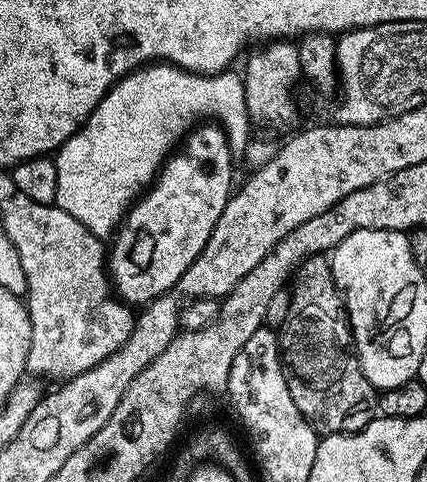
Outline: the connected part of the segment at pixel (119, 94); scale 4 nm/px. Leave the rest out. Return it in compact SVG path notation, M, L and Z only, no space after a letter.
M148 63L132 68L115 82L103 96L101 103L97 103L94 111L88 113L87 122L54 154L53 160L57 167L55 204L69 211L73 219L85 223L85 227L89 227L93 235L100 239L110 238L136 198L155 180L164 161L172 156L173 150L191 132L193 126L204 119L218 122L227 134L232 154L246 154L247 142L253 136L253 122L247 113L245 87L238 72L235 74L235 71L224 71L210 75L190 73L166 63Z

